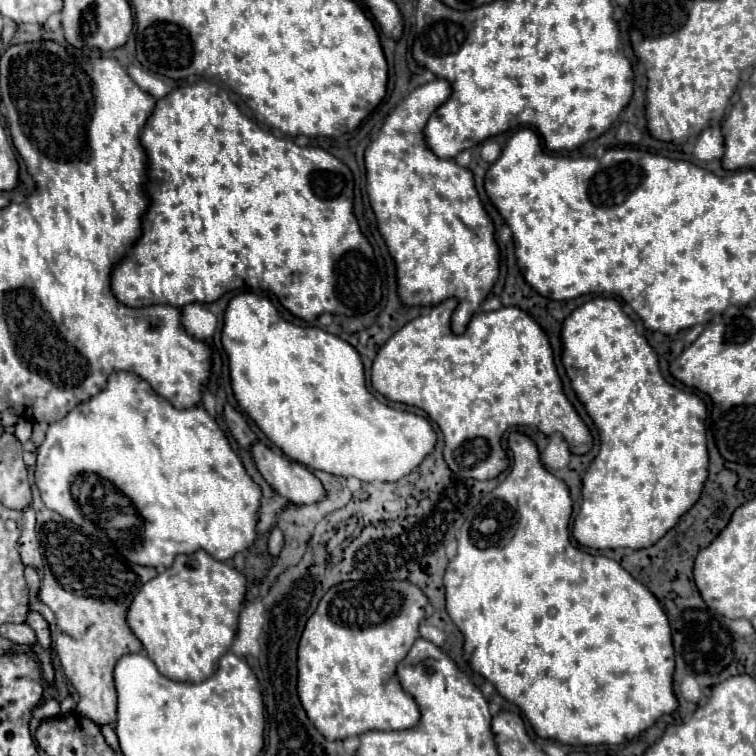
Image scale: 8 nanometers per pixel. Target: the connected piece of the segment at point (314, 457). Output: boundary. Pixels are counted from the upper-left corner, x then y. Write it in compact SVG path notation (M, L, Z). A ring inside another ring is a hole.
M242 292L242 294L236 294L228 306L226 306L226 312L224 312L224 326L222 326L222 348L226 350L226 356L228 356L228 368L230 368L230 384L232 384L232 392L240 404L240 408L256 422L256 426L268 436L270 442L274 442L288 458L308 466L308 468L314 468L314 470L324 470L324 472L330 472L330 474L336 474L336 476L354 476L362 482L396 482L400 480L402 476L410 474L422 460L426 454L430 454L430 450L434 448L436 444L436 434L430 426L430 422L418 414L412 414L412 412L406 412L406 410L396 410L396 408L390 408L382 402L378 402L368 390L366 390L366 384L364 384L364 368L362 368L362 360L358 356L358 352L342 338L322 330L322 328L316 328L316 326L298 326L298 324L292 324L292 322L286 322L276 306L268 300L268 298L260 298L256 294L250 294L250 292Z

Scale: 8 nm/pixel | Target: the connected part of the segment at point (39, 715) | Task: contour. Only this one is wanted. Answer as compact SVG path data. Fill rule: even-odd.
M49 698L46 702L42 702L32 712L32 718L29 723L31 733L34 733L43 719L52 718L61 714L60 704L56 699Z

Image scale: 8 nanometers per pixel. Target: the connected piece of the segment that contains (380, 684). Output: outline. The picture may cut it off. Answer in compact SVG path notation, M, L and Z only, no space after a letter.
M390 580L390 582L342 582L324 594L316 611L306 622L306 628L302 632L302 640L298 642L298 698L302 702L302 708L310 716L310 722L318 728L318 732L322 732L322 736L326 736L326 740L342 740L348 736L360 736L370 730L408 730L418 724L420 710L418 710L414 698L400 688L400 682L396 678L396 666L410 652L416 638L420 638L418 624L424 618L426 604L428 604L428 600L420 588L416 588L410 582L396 582L396 580Z

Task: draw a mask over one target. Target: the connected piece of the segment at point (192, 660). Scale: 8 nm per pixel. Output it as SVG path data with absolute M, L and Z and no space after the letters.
M204 550L194 554L176 556L174 564L160 572L154 580L148 580L134 596L126 622L134 636L142 642L144 654L156 664L158 672L170 680L180 682L204 682L216 670L216 660L230 648L238 626L238 612L246 594L246 578L232 566L214 560Z

